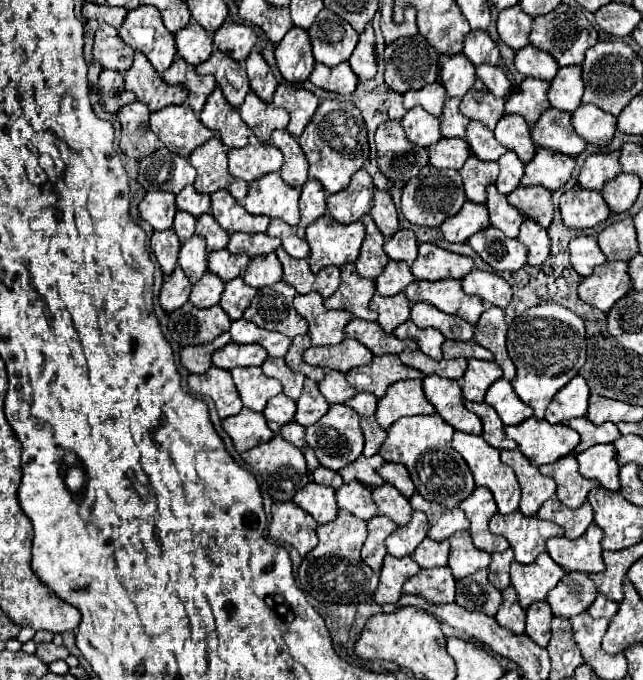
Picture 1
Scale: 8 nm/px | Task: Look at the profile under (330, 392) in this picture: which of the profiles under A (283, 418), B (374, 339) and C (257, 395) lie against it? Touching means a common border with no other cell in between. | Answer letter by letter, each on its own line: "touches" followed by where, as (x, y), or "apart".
A: apart
B: apart
C: apart

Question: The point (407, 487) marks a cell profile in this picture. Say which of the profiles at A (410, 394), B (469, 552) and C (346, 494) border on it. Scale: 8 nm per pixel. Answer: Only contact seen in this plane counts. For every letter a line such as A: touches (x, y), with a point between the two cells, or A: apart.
A: apart
B: apart
C: apart

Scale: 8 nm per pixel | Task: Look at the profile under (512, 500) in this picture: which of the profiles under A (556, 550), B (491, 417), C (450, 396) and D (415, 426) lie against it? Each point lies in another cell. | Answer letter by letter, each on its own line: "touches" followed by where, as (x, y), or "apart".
A: apart
B: touches (489, 443)
C: touches (467, 433)
D: touches (463, 459)

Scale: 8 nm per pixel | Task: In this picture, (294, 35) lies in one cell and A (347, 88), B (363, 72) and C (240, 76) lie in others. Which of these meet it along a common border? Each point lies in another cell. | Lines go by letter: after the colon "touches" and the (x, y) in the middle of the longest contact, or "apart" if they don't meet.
A: touches (312, 71)
B: apart
C: apart

